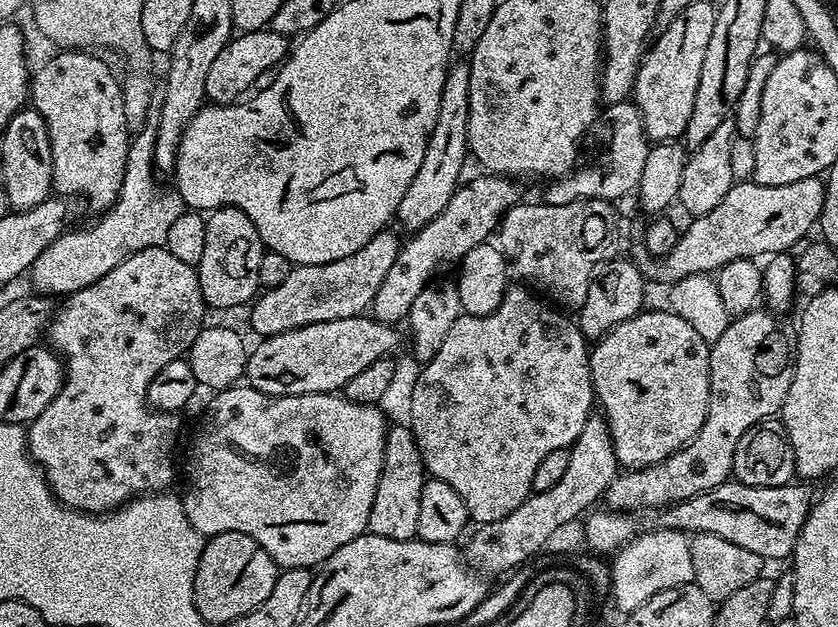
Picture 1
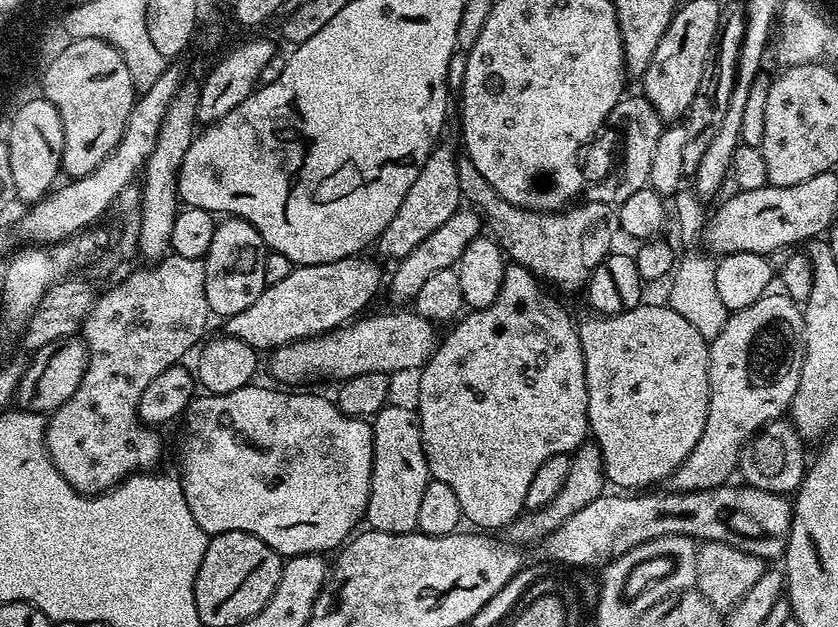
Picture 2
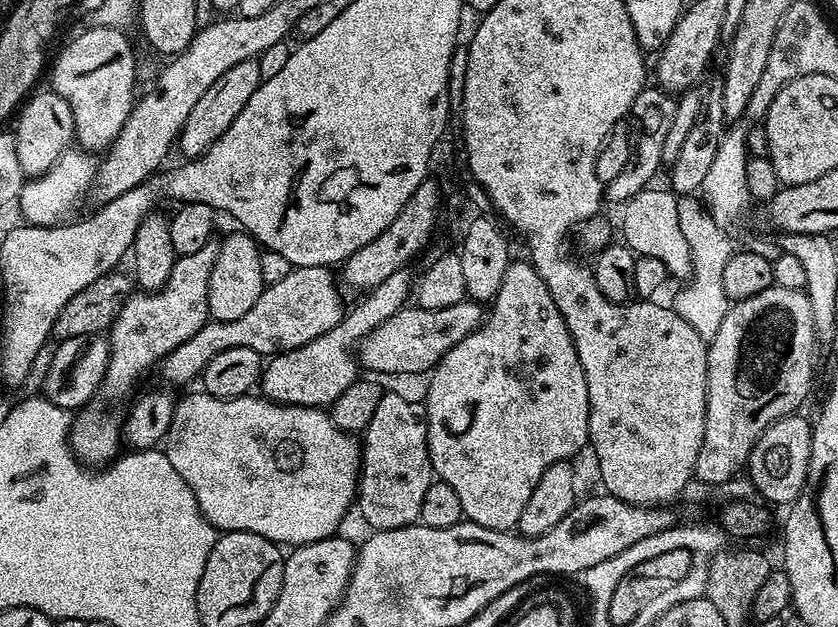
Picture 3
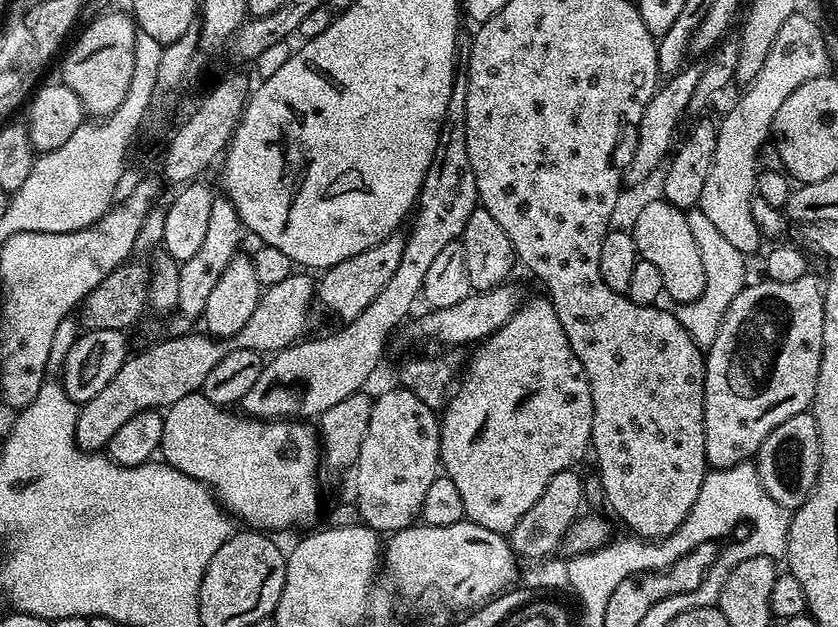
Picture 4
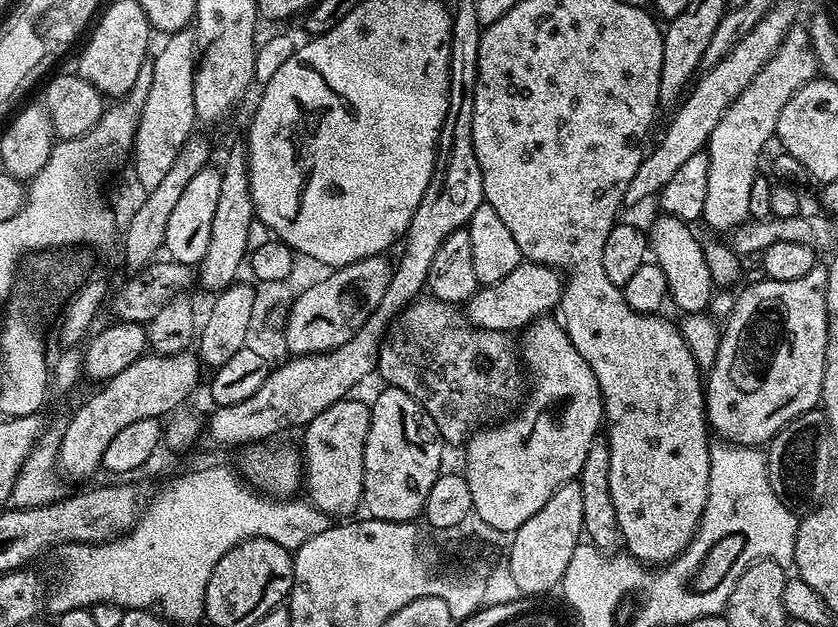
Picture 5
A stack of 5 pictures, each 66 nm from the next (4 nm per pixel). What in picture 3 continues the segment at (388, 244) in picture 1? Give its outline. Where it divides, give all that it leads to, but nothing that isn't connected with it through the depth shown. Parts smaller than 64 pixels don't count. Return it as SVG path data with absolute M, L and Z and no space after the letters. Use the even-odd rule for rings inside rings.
M329 267L293 268L290 274L286 274L286 278L282 278L282 282L267 285L254 306L242 318L234 321L209 319L202 330L194 334L194 338L186 338L182 346L164 357L158 372L172 384L188 384L195 376L197 379L210 358L214 358L222 350L249 348L262 358L271 358L321 337L341 321L346 311L346 304L342 302L331 272L333 271Z

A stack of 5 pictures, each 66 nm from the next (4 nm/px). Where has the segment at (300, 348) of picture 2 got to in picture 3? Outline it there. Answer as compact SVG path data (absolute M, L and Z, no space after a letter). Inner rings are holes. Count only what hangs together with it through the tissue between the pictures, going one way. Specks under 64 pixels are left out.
M467 298L459 300L454 306L442 306L442 310L437 312L419 306L402 307L398 310L398 314L386 318L386 322L382 322L382 326L378 326L369 336L365 336L361 340L358 349L359 367L361 369L369 368L372 371L369 373L372 374L385 372L388 376L412 376L415 372L431 373L432 369L436 367L436 363L447 352L454 346L458 346L458 342L462 342L462 338L466 338L466 334L473 332L483 322L485 315L485 309L477 301Z

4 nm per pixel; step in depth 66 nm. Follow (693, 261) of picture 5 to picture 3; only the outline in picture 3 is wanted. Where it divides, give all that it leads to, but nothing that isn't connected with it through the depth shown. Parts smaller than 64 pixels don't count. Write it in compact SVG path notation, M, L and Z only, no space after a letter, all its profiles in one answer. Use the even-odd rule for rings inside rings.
M649 186L625 204L622 222L623 241L639 256L658 258L673 278L686 280L692 274L692 255L678 219L678 198L669 189L658 190Z

